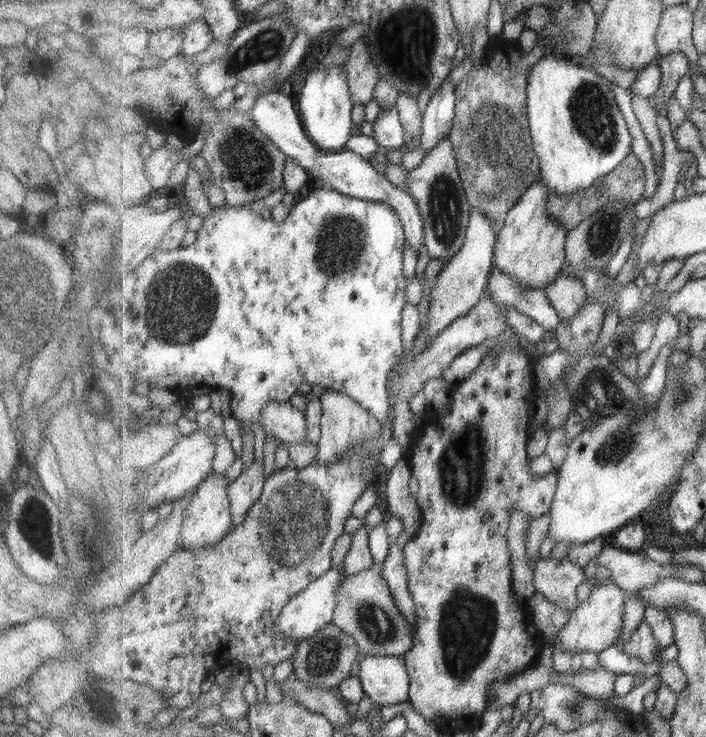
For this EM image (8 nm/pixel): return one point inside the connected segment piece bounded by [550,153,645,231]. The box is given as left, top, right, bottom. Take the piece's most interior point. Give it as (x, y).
(625, 183)

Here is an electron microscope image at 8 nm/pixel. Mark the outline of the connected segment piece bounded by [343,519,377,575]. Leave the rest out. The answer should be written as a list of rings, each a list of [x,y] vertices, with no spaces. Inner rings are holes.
[[[364,521],[360,529],[352,534],[351,549],[345,557],[343,565],[347,575],[354,575],[361,571],[376,569],[376,560],[370,550],[370,521]]]

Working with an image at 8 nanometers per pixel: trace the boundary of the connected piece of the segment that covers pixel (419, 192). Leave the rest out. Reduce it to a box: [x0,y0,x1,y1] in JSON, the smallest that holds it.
[408,139,472,265]

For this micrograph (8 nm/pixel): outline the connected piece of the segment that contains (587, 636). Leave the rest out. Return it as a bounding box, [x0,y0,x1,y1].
[554,576,628,652]

